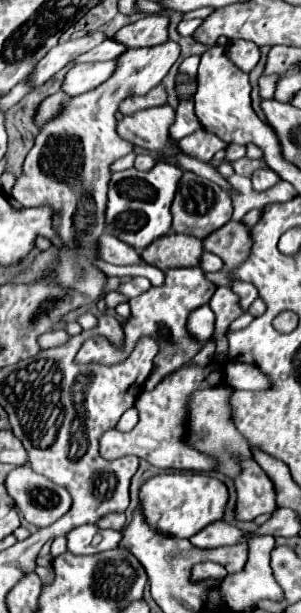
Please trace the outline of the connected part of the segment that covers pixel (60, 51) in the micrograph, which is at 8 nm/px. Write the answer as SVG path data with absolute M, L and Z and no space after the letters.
M89 32L85 34L83 38L77 38L77 40L69 40L69 42L63 42L63 44L57 44L39 64L37 68L31 72L31 78L33 78L33 84L39 86L39 84L45 84L55 72L59 72L63 66L67 66L75 56L99 46L103 40L107 40L109 36L105 32Z

